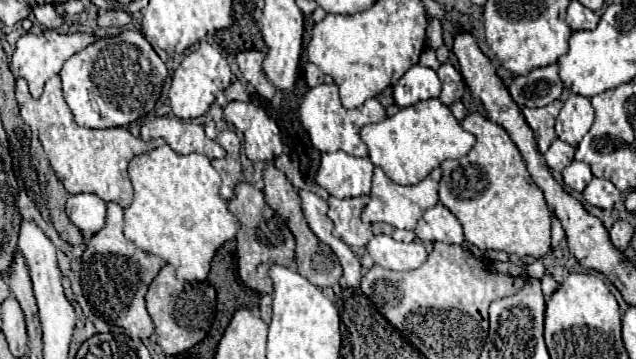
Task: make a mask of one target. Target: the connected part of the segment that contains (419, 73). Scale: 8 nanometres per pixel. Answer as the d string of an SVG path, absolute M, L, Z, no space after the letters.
M414 65L410 67L404 77L394 87L394 101L398 107L410 107L418 101L438 97L442 89L442 83L434 69Z

